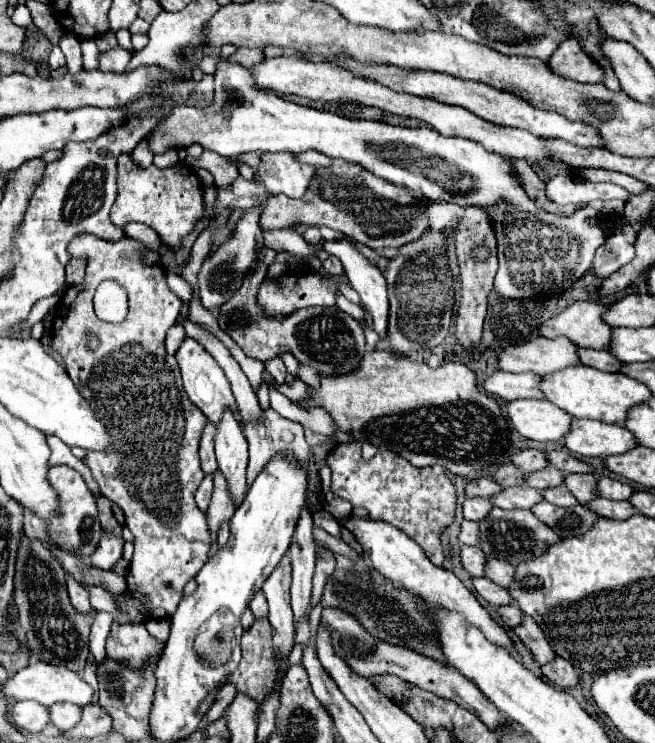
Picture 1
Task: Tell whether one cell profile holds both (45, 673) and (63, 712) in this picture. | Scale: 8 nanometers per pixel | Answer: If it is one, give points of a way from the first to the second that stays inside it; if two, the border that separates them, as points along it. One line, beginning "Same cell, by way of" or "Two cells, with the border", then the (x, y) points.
Two cells, with the border (48, 707), (51, 707), (53, 704), (59, 702), (70, 702), (76, 704), (77, 706), (80, 706), (82, 709)

